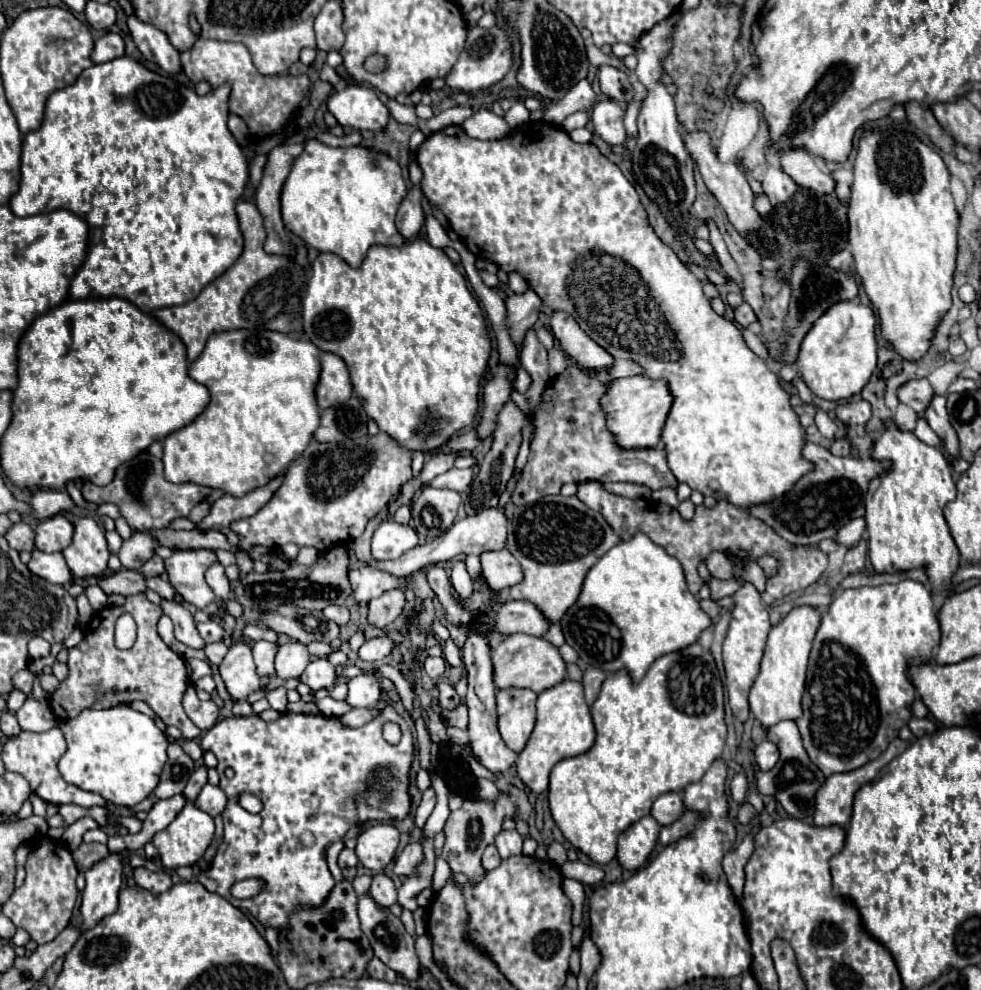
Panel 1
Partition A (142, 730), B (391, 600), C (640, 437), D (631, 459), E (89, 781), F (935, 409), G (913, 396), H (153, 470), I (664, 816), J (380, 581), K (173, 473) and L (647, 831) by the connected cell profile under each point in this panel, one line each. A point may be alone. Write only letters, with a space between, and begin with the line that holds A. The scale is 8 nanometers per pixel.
A E
B
C
D
F
G
H
I
J
K
L

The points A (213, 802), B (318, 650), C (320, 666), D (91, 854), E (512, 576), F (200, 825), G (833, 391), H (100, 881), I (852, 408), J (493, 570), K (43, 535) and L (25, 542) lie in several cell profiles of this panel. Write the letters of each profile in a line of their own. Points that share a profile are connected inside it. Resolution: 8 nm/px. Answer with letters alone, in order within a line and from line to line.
A
B
C
D
E J
F
G
H
I
K
L

